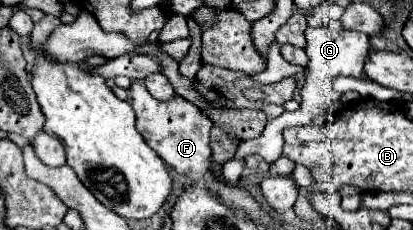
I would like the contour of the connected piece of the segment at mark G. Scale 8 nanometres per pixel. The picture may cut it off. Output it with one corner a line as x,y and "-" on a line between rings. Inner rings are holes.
329,24
329,26
317,26
317,28
307,28
305,30
305,38
307,38
307,56
309,56
309,66
307,66
307,80
301,88
301,108
297,112
283,112
279,118
275,118
269,124
275,126
267,126
269,130
277,130
281,132
287,126
303,126
303,124
311,124
311,120
323,112
323,102
321,100
323,92
329,90
329,86
333,86
333,80
341,74
351,74
355,78
361,80
369,80
365,76
365,58
369,54
369,36
361,34
361,32
353,32
353,30
345,30
341,24

